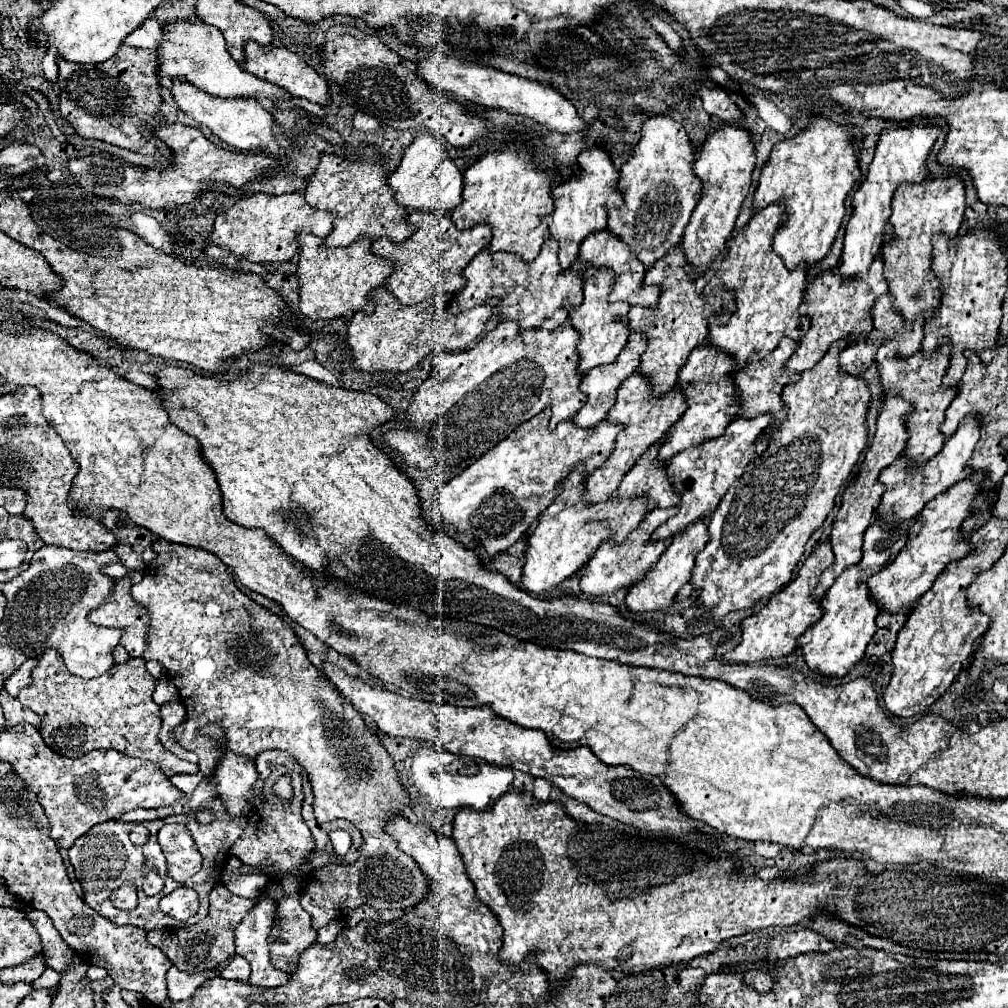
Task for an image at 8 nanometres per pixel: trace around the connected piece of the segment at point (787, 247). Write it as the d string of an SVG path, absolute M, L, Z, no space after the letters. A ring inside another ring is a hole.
M815 118L811 126L795 138L777 142L769 162L761 170L751 212L759 214L769 204L785 206L785 220L773 236L773 252L783 260L787 270L799 266L809 270L831 250L845 216L845 198L859 178L859 164L851 148L851 138L851 132L841 130L835 122Z

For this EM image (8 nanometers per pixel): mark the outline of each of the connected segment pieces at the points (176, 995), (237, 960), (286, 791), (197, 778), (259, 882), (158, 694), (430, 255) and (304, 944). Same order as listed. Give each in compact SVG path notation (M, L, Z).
M171 966L169 972L167 972L167 990L169 990L167 994L169 994L169 1000L171 1002L179 1002L179 1000L191 998L193 992L201 986L201 982L205 982L207 978L217 976L219 970L221 968L205 972L205 974L187 974L187 972L181 972L175 966Z
M235 954L225 970L221 970L221 976L229 978L229 980L249 980L249 974L251 974L251 968L249 968L249 962L245 958L241 958L239 954Z
M285 774L285 776L279 776L273 784L273 792L275 796L279 796L283 802L291 802L293 798L293 788L291 788L291 778Z
M197 772L197 774L175 774L175 776L171 776L169 780L171 780L173 786L177 786L183 794L191 794L191 792L197 788L197 784L203 780L203 774L201 774L201 772Z
M233 854L227 858L225 868L223 868L223 880L221 884L243 898L259 898L265 892L265 886L269 884L269 880L265 876L251 876L247 872L241 870L243 864L239 862L239 858L235 858Z
M163 677L157 681L155 692L153 692L153 700L155 700L159 706L178 698L178 689L169 678Z
M413 212L411 220L415 220L413 224L417 230L405 242L401 242L401 246L393 244L385 236L373 240L371 244L371 252L375 256L393 262L393 274L385 280L383 286L401 298L401 304L417 304L429 300L437 294L441 284L461 280L461 270L491 242L491 230L487 226L457 230L445 212Z
M297 894L281 902L275 918L277 920L273 922L273 928L267 940L271 942L269 944L271 962L275 968L289 974L297 968L297 958L301 950L309 948L315 942L317 930L313 928L309 914L301 908Z

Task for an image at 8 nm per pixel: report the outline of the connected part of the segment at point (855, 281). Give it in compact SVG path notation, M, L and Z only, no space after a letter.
M877 258L877 262L873 262L869 274L863 274L861 278L841 278L841 274L837 274L837 270L817 276L809 284L805 300L801 304L801 314L807 314L811 318L811 328L799 342L793 356L787 360L785 370L787 372L811 370L825 356L825 352L829 350L829 346L833 342L837 342L841 338L847 342L855 342L861 336L869 336L869 332L873 330L869 310L871 310L873 302L885 292L887 292L887 286L885 286L885 278L883 278L883 260L881 258Z

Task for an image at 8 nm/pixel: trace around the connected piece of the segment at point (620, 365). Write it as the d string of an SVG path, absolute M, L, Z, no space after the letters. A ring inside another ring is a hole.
M633 332L633 336L629 336L625 348L621 350L621 354L617 356L617 360L613 364L605 364L605 366L597 366L593 370L589 370L583 380L581 380L581 392L585 392L587 396L587 402L585 406L571 418L579 428L591 428L591 426L597 426L597 422L601 422L605 418L605 414L609 412L611 404L615 402L615 394L617 394L617 388L623 384L625 378L629 378L637 366L639 366L639 358L641 354L645 352L645 336L639 334L639 332Z

